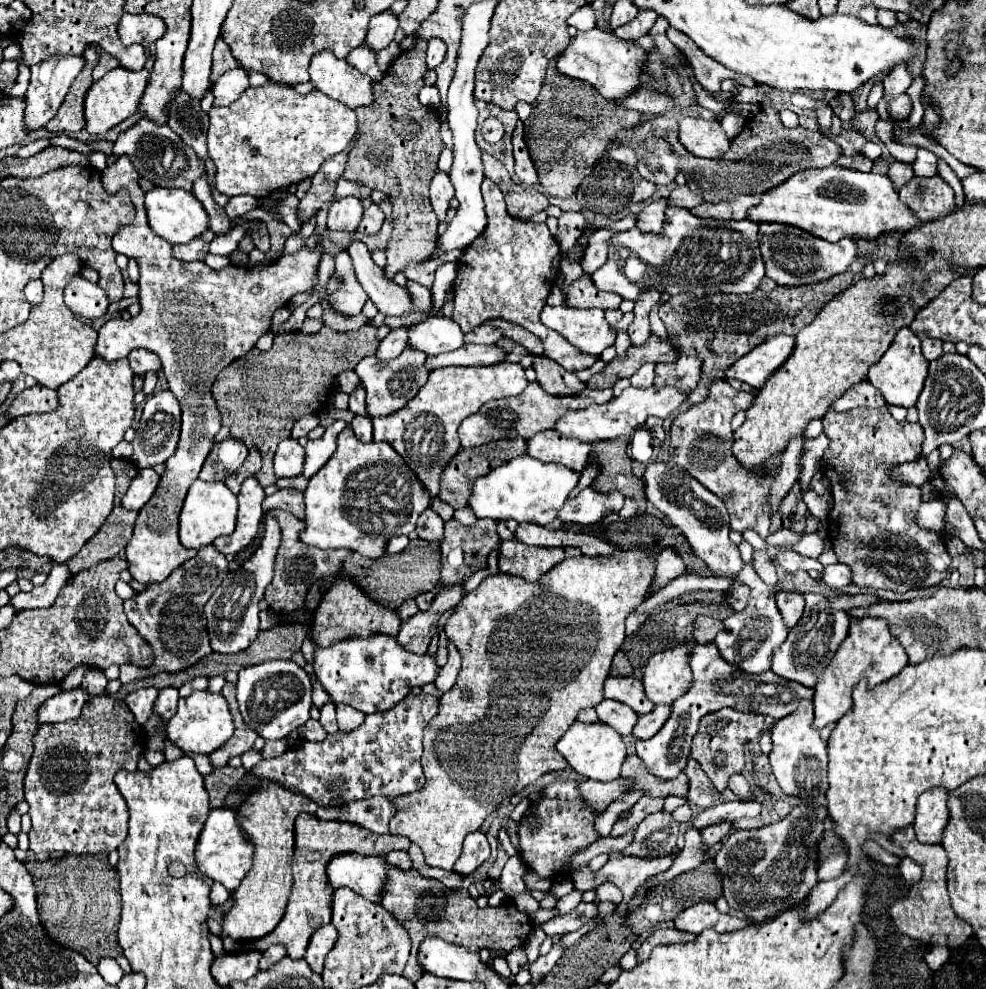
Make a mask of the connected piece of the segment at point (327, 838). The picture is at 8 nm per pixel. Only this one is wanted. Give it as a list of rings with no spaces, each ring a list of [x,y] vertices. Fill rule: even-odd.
[[[301,813],[295,821],[295,853],[291,859],[293,865],[293,889],[289,895],[289,907],[285,911],[285,917],[281,923],[273,929],[273,935],[265,935],[257,941],[245,941],[245,943],[233,943],[231,939],[223,939],[225,951],[265,951],[271,945],[283,945],[287,949],[287,955],[291,959],[303,959],[309,937],[313,935],[315,929],[331,921],[331,909],[329,909],[329,893],[333,891],[327,877],[325,877],[325,865],[331,855],[337,853],[363,853],[363,855],[387,855],[397,849],[409,849],[411,841],[403,835],[393,835],[393,833],[373,833],[365,827],[359,827],[355,823],[343,823],[343,821],[321,821],[315,815]],[[323,863],[323,873],[317,871]],[[317,877],[317,883],[313,881]]]

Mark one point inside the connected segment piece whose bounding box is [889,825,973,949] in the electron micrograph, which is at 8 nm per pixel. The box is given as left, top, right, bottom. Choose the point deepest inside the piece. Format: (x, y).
(925, 914)

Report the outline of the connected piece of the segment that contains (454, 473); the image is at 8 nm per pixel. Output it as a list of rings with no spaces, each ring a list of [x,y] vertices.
[[[515,437],[515,439],[501,439],[501,441],[491,441],[489,445],[479,445],[479,447],[469,447],[469,449],[459,449],[459,453],[449,461],[449,465],[441,473],[441,485],[439,485],[439,499],[449,503],[455,509],[461,509],[465,501],[469,499],[469,485],[473,483],[475,477],[481,477],[489,473],[493,467],[499,467],[519,455],[525,453],[525,439]]]

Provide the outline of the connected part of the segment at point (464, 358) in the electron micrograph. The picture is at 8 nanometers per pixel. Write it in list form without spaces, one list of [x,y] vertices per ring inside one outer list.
[[[463,345],[457,351],[441,353],[435,357],[427,357],[425,369],[433,371],[437,367],[455,367],[455,365],[493,365],[505,359],[501,347],[495,345]]]

